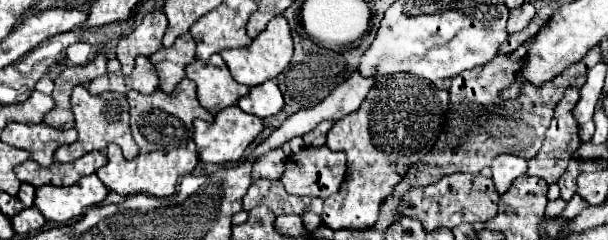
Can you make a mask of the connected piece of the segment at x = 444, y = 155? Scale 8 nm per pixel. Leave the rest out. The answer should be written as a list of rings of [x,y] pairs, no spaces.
[[[500,54],[484,66],[466,70],[452,78],[450,108],[448,108],[448,120],[446,120],[444,132],[436,140],[434,148],[428,154],[424,154],[408,170],[408,174],[402,178],[402,182],[384,200],[384,206],[380,208],[380,216],[384,216],[384,220],[392,220],[392,216],[396,214],[396,208],[400,204],[400,196],[404,192],[408,192],[410,186],[426,186],[426,184],[438,182],[440,178],[454,174],[454,172],[480,172],[498,154],[524,156],[526,160],[530,160],[538,154],[538,150],[542,148],[546,128],[550,126],[550,120],[554,116],[554,108],[556,108],[558,100],[562,100],[564,90],[570,86],[570,80],[584,74],[588,70],[588,66],[582,60],[574,66],[570,66],[566,74],[560,74],[558,78],[542,84],[540,88],[526,84],[520,98],[516,98],[516,100],[510,100],[510,102],[502,100],[498,96],[500,90],[508,88],[516,80],[520,66],[522,66],[522,58],[512,60],[508,54]]]

